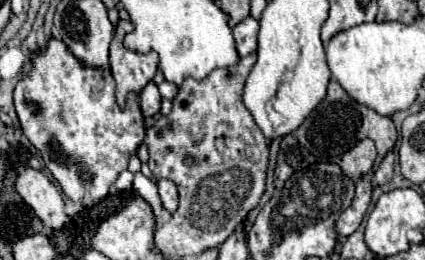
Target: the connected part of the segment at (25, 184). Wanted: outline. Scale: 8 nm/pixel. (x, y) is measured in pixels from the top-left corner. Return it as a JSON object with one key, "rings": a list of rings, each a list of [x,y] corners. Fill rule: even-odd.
{"rings":[[[24,167],[16,179],[16,191],[46,227],[60,229],[70,221],[70,217],[64,213],[62,193],[42,171]]]}

